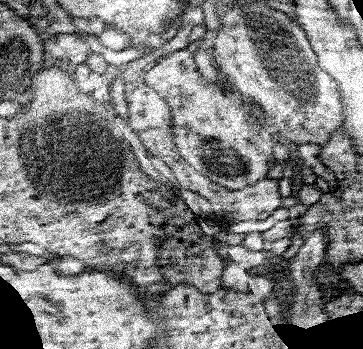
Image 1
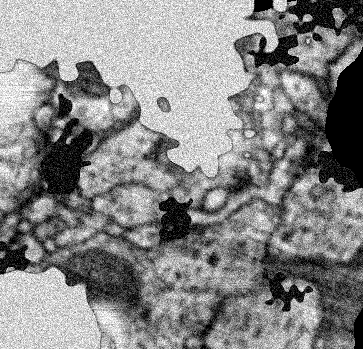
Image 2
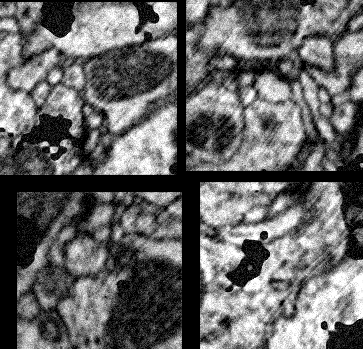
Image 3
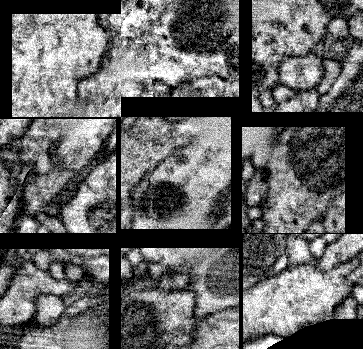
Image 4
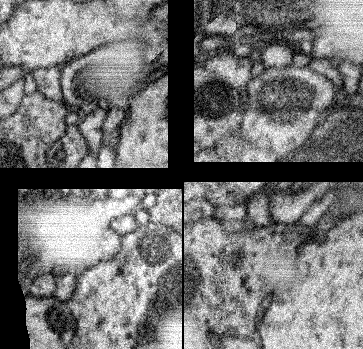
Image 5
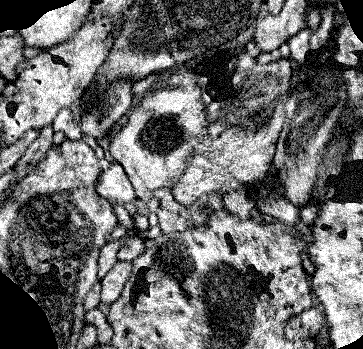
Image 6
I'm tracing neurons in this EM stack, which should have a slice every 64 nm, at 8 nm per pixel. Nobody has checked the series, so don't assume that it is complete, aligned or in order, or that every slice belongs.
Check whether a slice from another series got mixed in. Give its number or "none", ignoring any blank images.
none

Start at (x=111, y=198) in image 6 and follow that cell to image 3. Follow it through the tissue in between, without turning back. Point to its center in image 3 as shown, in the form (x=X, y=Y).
(x=122, y=85)

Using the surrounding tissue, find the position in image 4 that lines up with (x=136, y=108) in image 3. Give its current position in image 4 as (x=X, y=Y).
(x=216, y=219)

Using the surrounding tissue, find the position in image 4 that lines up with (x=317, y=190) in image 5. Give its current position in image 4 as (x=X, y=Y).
(x=61, y=147)

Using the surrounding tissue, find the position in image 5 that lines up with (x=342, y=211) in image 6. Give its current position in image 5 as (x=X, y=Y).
(x=327, y=235)

